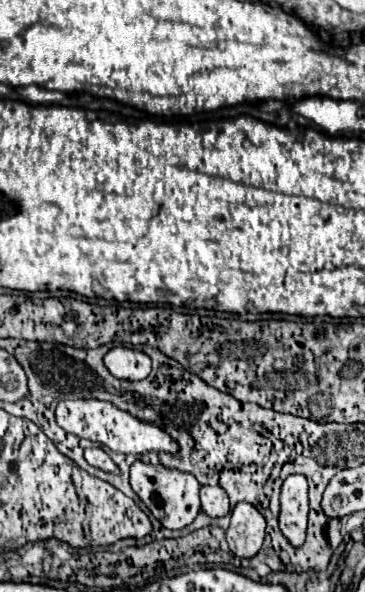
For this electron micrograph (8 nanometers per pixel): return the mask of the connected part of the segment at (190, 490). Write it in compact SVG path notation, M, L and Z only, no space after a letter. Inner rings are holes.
M137 460L129 468L129 482L131 482L133 492L141 498L141 502L151 510L151 514L165 528L171 528L171 530L185 528L199 514L199 490L201 490L201 484L189 472L179 472L175 468L165 468L161 464L151 464L151 462Z

